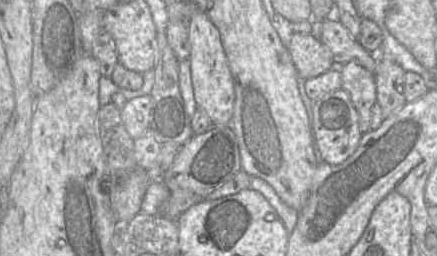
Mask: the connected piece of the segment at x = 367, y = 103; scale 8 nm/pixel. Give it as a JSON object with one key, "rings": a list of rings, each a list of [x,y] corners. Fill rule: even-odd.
{"rings":[[[356,62],[337,66],[341,72],[342,88],[345,90],[359,114],[359,128],[362,133],[375,130],[383,121],[377,105],[374,73]]]}

